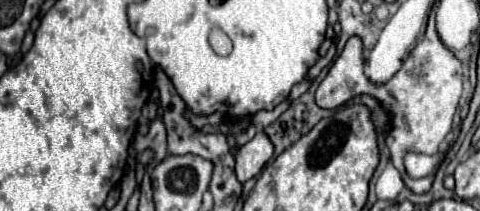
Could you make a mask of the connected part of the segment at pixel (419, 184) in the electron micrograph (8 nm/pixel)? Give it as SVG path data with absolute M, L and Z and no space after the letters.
M430 23L424 39L408 55L402 69L388 83L382 83L382 95L378 95L384 107L388 111L394 111L394 129L388 133L386 145L390 149L394 167L400 171L406 187L412 193L430 191L432 181L410 179L404 171L404 155L410 151L428 153L428 155L438 153L440 143L450 133L452 115L458 107L460 95L462 95L462 63L454 57L450 49L442 45L434 25Z

